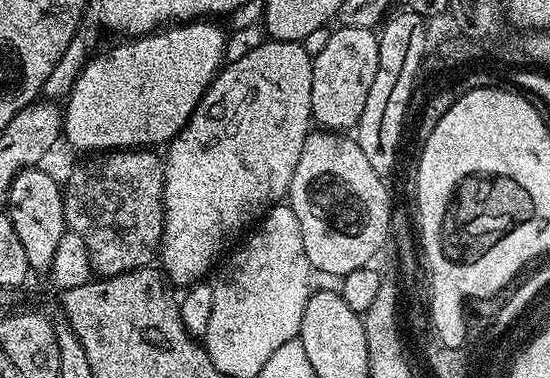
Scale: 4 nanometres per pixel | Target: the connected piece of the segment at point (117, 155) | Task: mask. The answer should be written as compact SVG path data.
M143 147L138 151L107 151L102 155L92 156L84 165L79 165L67 177L67 185L62 186L63 190L63 210L65 211L65 219L67 220L67 228L70 232L81 235L82 242L89 251L89 259L91 260L92 270L100 278L116 277L130 269L142 269L152 264L153 258L158 254L159 246L163 244L163 166L164 158L159 157L158 152L152 151L150 148Z

